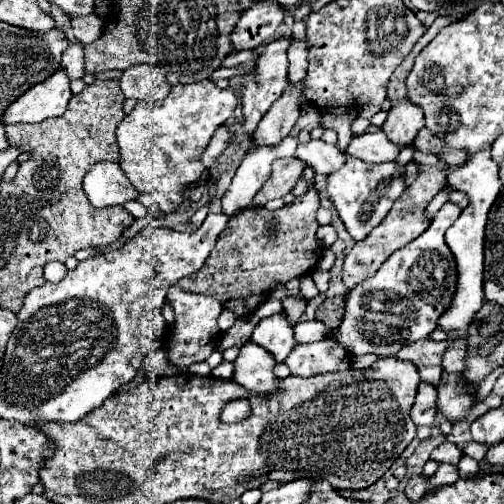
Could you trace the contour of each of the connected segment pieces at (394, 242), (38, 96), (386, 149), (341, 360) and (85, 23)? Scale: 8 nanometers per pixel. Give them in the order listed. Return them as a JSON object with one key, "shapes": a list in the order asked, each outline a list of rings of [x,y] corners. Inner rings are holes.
{"shapes":[[[[419,165],[419,175],[413,181],[411,187],[407,187],[403,191],[403,195],[399,197],[399,201],[395,201],[391,213],[387,213],[387,217],[383,219],[383,225],[375,227],[373,233],[369,237],[365,237],[363,241],[357,241],[355,247],[351,249],[351,253],[345,257],[345,265],[343,265],[343,283],[347,289],[357,287],[359,283],[363,283],[365,279],[369,279],[371,275],[375,275],[379,271],[379,267],[385,263],[385,259],[405,247],[407,243],[411,243],[415,237],[419,237],[431,223],[429,217],[425,217],[425,209],[431,203],[431,199],[435,197],[435,193],[439,193],[445,185],[447,185],[447,165],[445,167],[429,167],[429,165]]],[[[59,69],[55,77],[49,77],[47,81],[33,85],[27,93],[17,97],[1,117],[3,125],[11,123],[41,123],[49,117],[59,117],[71,99],[69,79]]],[[[383,131],[365,133],[361,137],[353,137],[349,143],[349,155],[359,157],[365,163],[389,163],[395,161],[401,147],[391,143]]],[[[325,337],[315,343],[297,343],[285,359],[291,375],[315,377],[329,371],[345,371],[351,367],[351,357],[345,347],[333,337]]],[[[91,13],[91,15],[83,15],[83,17],[75,17],[71,21],[71,27],[73,27],[73,35],[79,43],[93,43],[97,41],[101,35],[103,35],[103,21]]]]}

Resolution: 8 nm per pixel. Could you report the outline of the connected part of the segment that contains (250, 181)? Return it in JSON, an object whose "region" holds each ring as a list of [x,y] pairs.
{"region":[[[285,137],[283,143],[277,145],[275,149],[263,147],[253,153],[247,153],[247,157],[243,157],[243,161],[231,181],[231,187],[225,191],[225,195],[221,199],[223,213],[227,213],[231,217],[231,215],[251,207],[251,199],[257,195],[257,191],[263,187],[263,183],[271,175],[273,159],[293,155],[297,149],[297,143],[299,143],[297,137]]]}

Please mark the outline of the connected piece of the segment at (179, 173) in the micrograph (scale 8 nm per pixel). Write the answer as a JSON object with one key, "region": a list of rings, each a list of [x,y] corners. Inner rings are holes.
{"region":[[[211,79],[175,85],[163,101],[137,101],[135,109],[117,127],[121,169],[139,193],[155,197],[161,213],[177,211],[185,189],[201,181],[203,151],[237,105],[239,97],[229,87],[219,89]]]}

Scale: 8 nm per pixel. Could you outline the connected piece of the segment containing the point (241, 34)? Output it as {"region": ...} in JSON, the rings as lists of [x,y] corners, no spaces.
{"region":[[[253,3],[243,11],[239,23],[231,31],[231,49],[245,51],[267,43],[283,17],[285,9],[275,3]]]}

